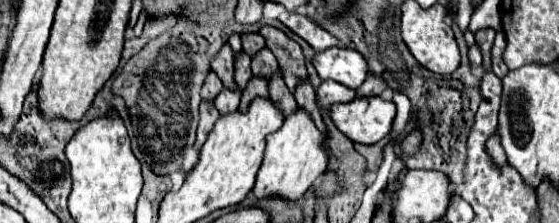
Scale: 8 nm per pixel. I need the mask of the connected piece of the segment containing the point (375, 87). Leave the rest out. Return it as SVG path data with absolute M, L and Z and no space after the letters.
M373 74L359 86L357 96L379 96L387 90L387 86L383 86L383 82L379 82L379 78L375 78Z

